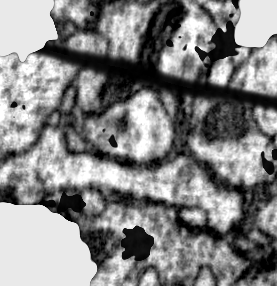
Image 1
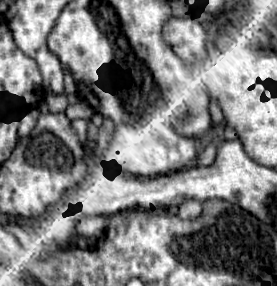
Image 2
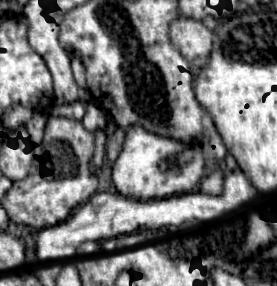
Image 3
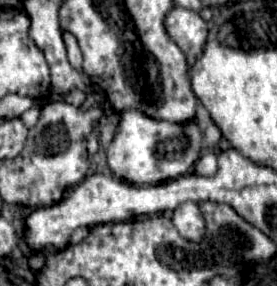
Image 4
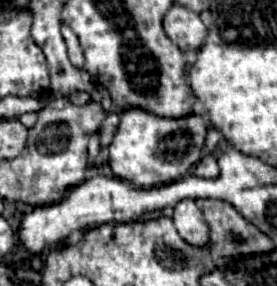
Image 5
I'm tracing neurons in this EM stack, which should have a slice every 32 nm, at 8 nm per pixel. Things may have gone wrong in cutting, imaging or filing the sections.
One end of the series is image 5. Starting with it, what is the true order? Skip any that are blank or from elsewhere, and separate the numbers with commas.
5, 4, 3, 1, 2

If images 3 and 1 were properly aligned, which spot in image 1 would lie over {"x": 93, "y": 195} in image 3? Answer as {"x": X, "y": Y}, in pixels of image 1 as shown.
{"x": 191, "y": 156}

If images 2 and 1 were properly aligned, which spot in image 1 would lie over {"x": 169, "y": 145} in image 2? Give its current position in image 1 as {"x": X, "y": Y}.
{"x": 114, "y": 128}

